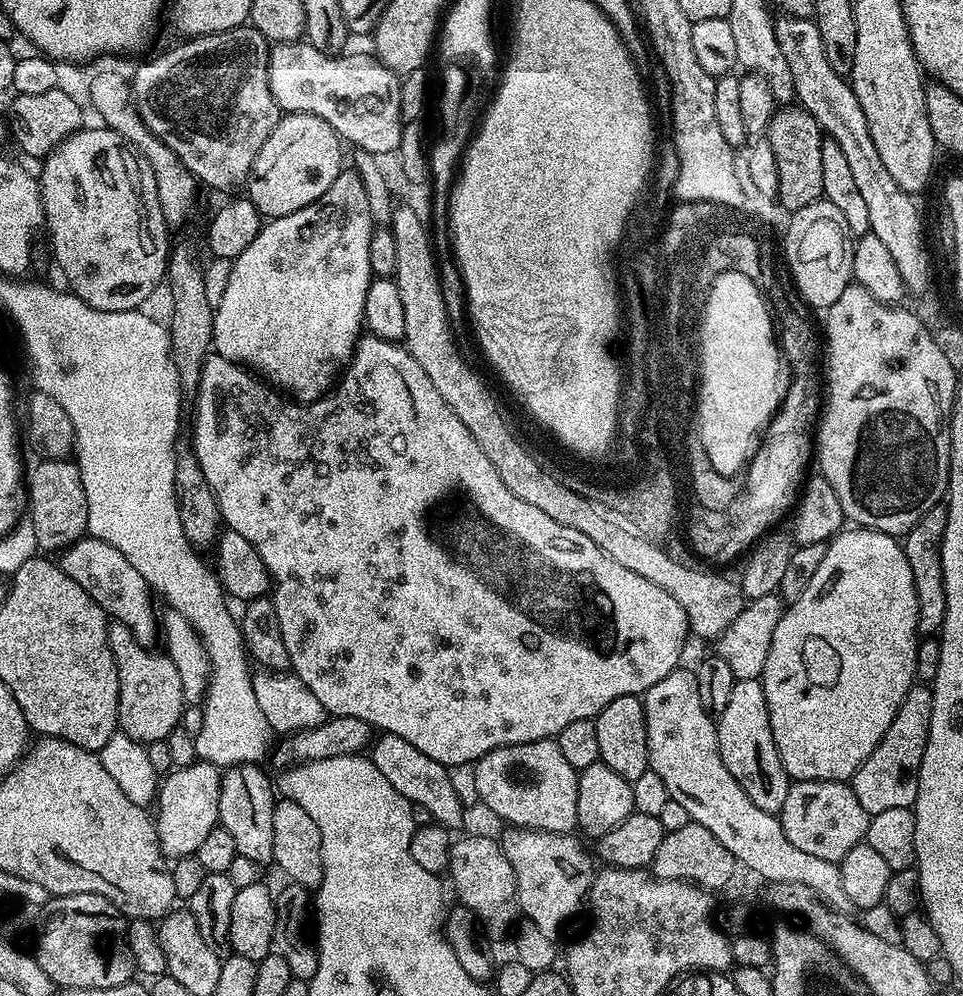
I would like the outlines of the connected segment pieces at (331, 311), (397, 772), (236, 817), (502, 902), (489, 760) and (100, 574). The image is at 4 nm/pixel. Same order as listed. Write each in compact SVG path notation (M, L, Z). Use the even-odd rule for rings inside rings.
M341 170L338 178L334 178L330 190L326 190L322 198L310 202L310 206L302 206L302 210L294 210L294 214L269 219L261 227L258 238L254 238L254 242L250 242L250 246L246 246L246 250L242 250L242 254L232 261L230 282L226 282L226 290L212 314L212 348L215 355L233 360L251 370L257 377L263 378L269 385L275 386L281 393L297 402L319 400L337 383L338 377L348 367L352 353L356 350L356 341L362 335L366 290L374 279L370 270L370 238L373 227L370 202L366 202L366 190L363 189L362 180L355 170Z
M389 732L377 735L370 745L370 759L378 771L417 808L430 810L433 821L441 828L455 830L464 820L466 806L460 800L458 790L454 790L454 776L444 765L434 762L427 754L422 754L418 746L410 746L406 738L398 738L398 734Z
M236 762L223 769L220 778L219 827L229 832L236 843L236 854L254 858L261 866L272 860L274 850L274 810L278 803L274 784L256 762Z
M464 836L461 840L457 839L450 850L446 872L452 875L452 884L460 899L457 901L475 914L489 937L506 935L508 927L510 932L518 920L514 866L510 866L509 859L501 850L499 839L492 837L491 840L488 836Z
M555 739L507 744L476 761L479 803L485 804L505 825L533 828L535 832L571 833L577 827L578 770L566 762Z
M91 538L77 540L59 553L58 563L67 576L74 578L74 582L78 582L78 586L82 586L82 590L86 590L94 602L98 602L98 606L109 618L126 626L126 630L134 634L137 642L144 647L151 647L155 638L157 641L160 627L158 612L155 612L152 600L153 591L142 574L138 574L138 570L126 562L117 548Z

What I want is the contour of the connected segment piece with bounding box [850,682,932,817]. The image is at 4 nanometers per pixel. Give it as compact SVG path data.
M913 683L912 689L902 698L902 706L898 706L898 714L894 714L894 722L890 722L890 730L882 734L882 742L866 758L866 762L853 774L850 787L862 802L862 810L868 812L869 817L882 814L882 810L898 810L899 808L912 808L918 798L918 774L922 754L926 754L926 738L930 734L930 714L932 713L932 690L927 683Z

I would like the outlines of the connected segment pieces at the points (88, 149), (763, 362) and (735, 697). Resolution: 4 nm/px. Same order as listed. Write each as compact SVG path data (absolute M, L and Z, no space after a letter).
M95 126L96 128L88 127L81 127L79 132L76 132L72 136L67 136L49 156L43 157L41 164L44 165L41 166L40 172L38 171L38 183L40 185L40 197L44 203L46 233L48 232L49 238L52 239L52 256L56 259L56 264L60 267L61 274L68 279L67 287L74 295L82 298L82 302L94 306L94 310L110 310L111 312L126 310L127 312L131 312L139 309L143 305L140 303L159 284L161 287L162 281L165 279L168 271L168 254L170 251L170 239L168 240L170 225L162 214L154 170L150 166L148 159L129 147L124 137L118 135L113 128L103 126Z
M725 274L721 280L717 280L714 295L709 299L705 335L708 378L702 388L700 415L696 420L702 426L704 444L708 444L712 460L716 460L716 469L719 472L732 472L732 468L740 468L740 464L748 460L748 452L756 448L756 428L764 432L782 403L782 353L774 331L770 304L762 298L762 288L750 287L748 280L736 274Z
M760 680L735 681L730 693L730 702L716 720L716 737L722 762L726 762L726 770L730 770L742 790L746 790L750 802L754 802L758 810L779 814L782 802L786 802L790 777L786 774L778 750L774 746L766 694Z

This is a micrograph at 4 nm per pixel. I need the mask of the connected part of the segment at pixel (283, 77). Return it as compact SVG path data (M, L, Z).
M291 40L285 44L272 44L268 53L270 94L278 102L281 113L309 112L330 125L345 145L361 148L372 156L397 150L402 138L404 123L399 112L401 77L389 70L374 54L364 52L329 54L312 44Z

